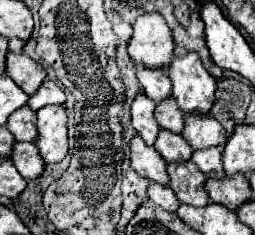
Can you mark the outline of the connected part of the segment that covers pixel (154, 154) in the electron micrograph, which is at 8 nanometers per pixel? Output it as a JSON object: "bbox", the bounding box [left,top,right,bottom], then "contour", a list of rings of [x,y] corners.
{"bbox":[131,136,169,186],"contour":[[[139,136],[131,140],[131,168],[151,182],[169,186],[167,162],[153,146],[147,146]]]}

